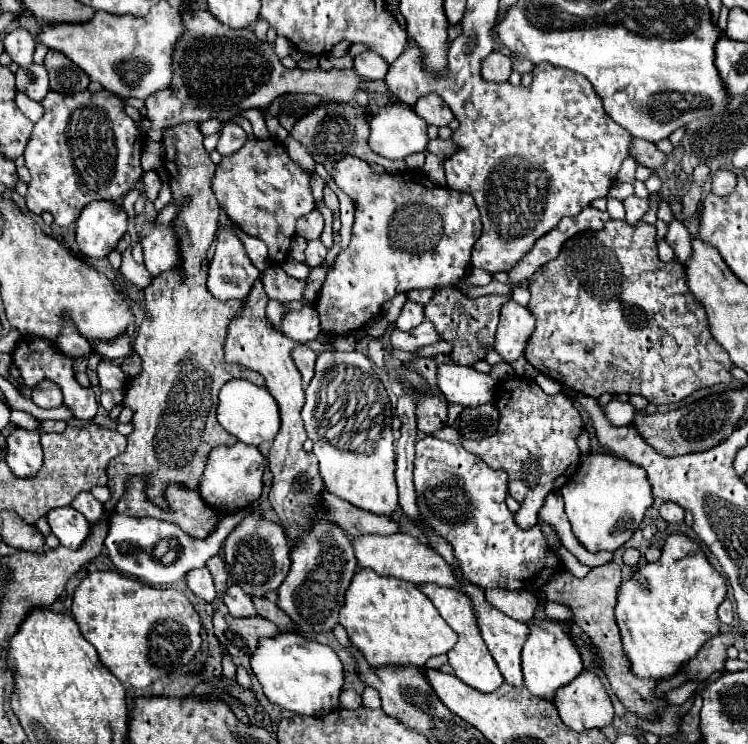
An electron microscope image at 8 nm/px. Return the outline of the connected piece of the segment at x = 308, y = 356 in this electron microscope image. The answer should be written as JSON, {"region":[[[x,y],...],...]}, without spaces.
{"region":[[[299,346],[293,350],[293,360],[303,376],[303,386],[309,386],[311,378],[313,378],[313,370],[315,370],[315,360],[317,354],[313,350],[309,350],[307,346]]]}

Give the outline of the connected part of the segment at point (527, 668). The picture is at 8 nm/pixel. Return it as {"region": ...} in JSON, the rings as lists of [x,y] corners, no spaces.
{"region":[[[531,618],[525,622],[529,626],[529,638],[523,646],[523,676],[525,686],[531,694],[553,700],[557,688],[569,684],[575,676],[581,674],[583,662],[579,650],[573,646],[571,628],[561,620],[537,620]]]}

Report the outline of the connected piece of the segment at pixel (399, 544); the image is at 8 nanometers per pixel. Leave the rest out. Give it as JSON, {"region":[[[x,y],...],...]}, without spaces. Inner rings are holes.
{"region":[[[365,534],[365,538],[353,538],[353,548],[357,554],[357,562],[361,568],[371,568],[381,576],[393,576],[401,580],[409,580],[413,584],[425,584],[433,582],[439,586],[459,588],[457,578],[453,576],[451,566],[435,554],[427,544],[423,544],[417,538],[411,538],[409,534],[391,534],[391,536],[379,536],[379,534]]]}

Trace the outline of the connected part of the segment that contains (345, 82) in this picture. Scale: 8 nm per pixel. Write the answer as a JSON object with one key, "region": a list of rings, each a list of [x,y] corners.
{"region":[[[187,10],[181,14],[181,18],[185,22],[185,34],[173,48],[173,82],[169,88],[159,90],[155,96],[147,98],[147,118],[151,120],[148,141],[161,141],[165,128],[183,122],[205,122],[209,118],[217,118],[225,124],[237,112],[247,108],[267,108],[277,96],[289,92],[317,94],[333,102],[353,102],[355,90],[365,88],[367,92],[377,92],[391,98],[383,82],[363,82],[353,74],[351,68],[289,70],[277,58],[273,44],[259,40],[251,28],[233,30],[217,22],[213,14],[201,10]]]}

